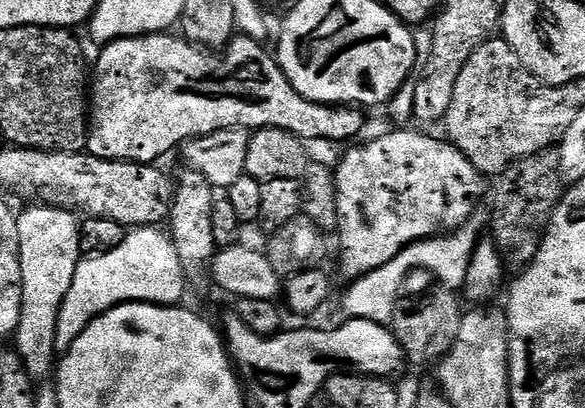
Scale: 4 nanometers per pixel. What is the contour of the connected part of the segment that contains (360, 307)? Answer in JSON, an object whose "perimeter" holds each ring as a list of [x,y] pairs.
{"perimeter":[[[463,227],[453,235],[435,235],[427,237],[424,241],[418,241],[414,245],[409,245],[407,249],[400,251],[400,255],[396,255],[396,259],[384,263],[384,267],[375,269],[373,273],[366,273],[351,284],[354,286],[347,291],[346,298],[342,301],[343,307],[346,308],[345,316],[350,319],[359,317],[369,321],[393,322],[394,306],[400,301],[398,292],[401,291],[406,276],[414,268],[427,269],[428,272],[438,276],[439,282],[445,283],[455,291],[461,290],[466,284],[474,246],[478,244],[479,240],[479,234],[474,234],[470,227]]]}

